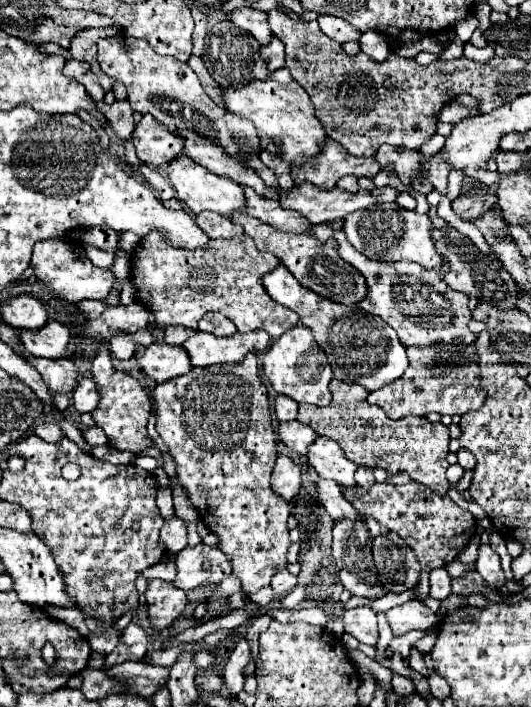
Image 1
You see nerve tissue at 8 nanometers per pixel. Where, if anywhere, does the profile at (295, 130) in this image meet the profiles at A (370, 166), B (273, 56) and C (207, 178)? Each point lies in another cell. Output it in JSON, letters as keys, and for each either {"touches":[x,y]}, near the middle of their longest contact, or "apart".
{"A":{"touches":[313,158]},"B":{"touches":[278,68]},"C":"apart"}

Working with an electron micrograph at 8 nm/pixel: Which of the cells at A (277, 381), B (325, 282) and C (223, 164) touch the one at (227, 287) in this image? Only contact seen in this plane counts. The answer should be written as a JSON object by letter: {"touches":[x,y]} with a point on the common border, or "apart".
{"A":{"touches":[284,332]},"B":{"touches":[261,250]},"C":"apart"}

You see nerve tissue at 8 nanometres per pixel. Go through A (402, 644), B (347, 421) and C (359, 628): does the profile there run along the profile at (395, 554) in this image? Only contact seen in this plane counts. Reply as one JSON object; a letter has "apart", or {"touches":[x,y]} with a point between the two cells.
{"A":"apart","B":"apart","C":"apart"}

